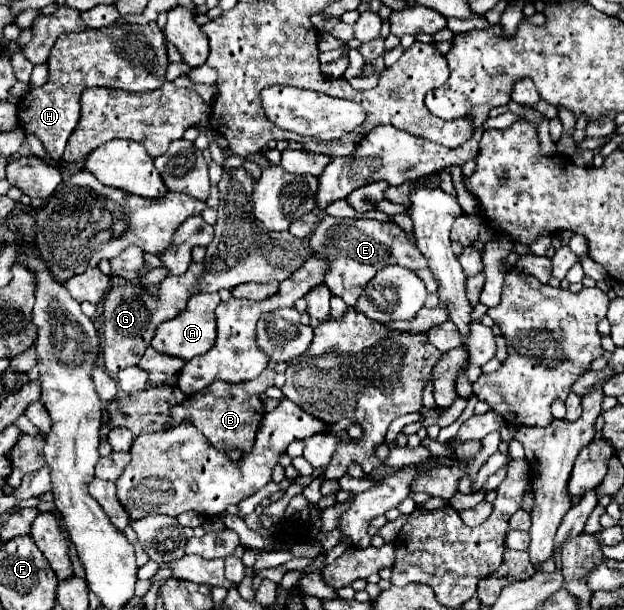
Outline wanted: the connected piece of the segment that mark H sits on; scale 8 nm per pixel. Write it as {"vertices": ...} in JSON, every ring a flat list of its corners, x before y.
{"vertices":[[114,22,100,30,84,30,60,34,48,58,48,82,40,88,30,88,18,102,18,122,22,130,38,136,46,152,54,160,62,160,64,146,80,118,80,94,90,86,118,88,126,92,156,90,164,84,166,74,164,34,156,22,146,26]]}

